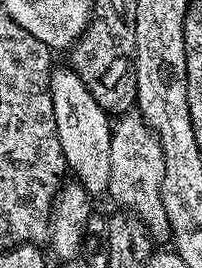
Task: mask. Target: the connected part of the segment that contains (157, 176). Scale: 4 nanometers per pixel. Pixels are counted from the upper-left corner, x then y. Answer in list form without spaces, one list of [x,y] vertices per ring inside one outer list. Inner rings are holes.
[[[130,111],[116,118],[111,135],[111,179],[110,198],[118,201],[122,210],[134,213],[145,225],[154,242],[170,240],[167,212],[163,207],[160,187],[164,177],[163,147],[153,129],[136,112]]]

